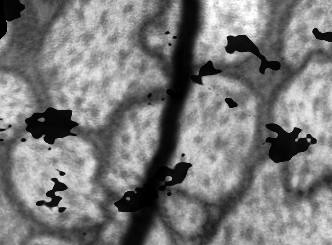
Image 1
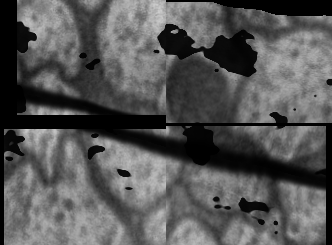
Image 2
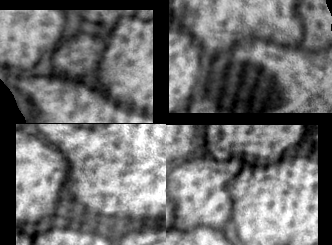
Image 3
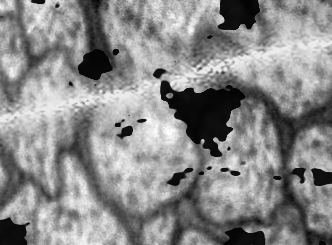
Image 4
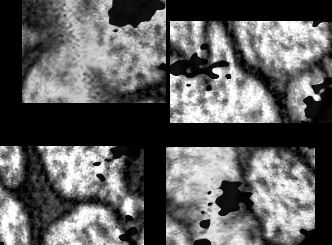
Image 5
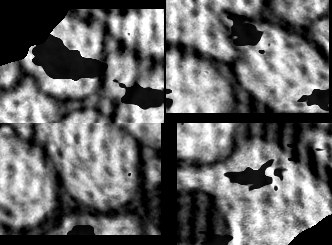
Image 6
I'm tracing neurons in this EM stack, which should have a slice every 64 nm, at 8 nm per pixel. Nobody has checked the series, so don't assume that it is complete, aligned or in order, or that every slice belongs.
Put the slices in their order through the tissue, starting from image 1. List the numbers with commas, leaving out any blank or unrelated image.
1, 5, 4, 2, 6, 3

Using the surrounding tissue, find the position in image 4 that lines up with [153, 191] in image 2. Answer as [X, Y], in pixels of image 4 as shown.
[154, 199]

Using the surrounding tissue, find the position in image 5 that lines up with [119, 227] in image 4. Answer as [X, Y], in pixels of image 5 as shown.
[266, 89]

